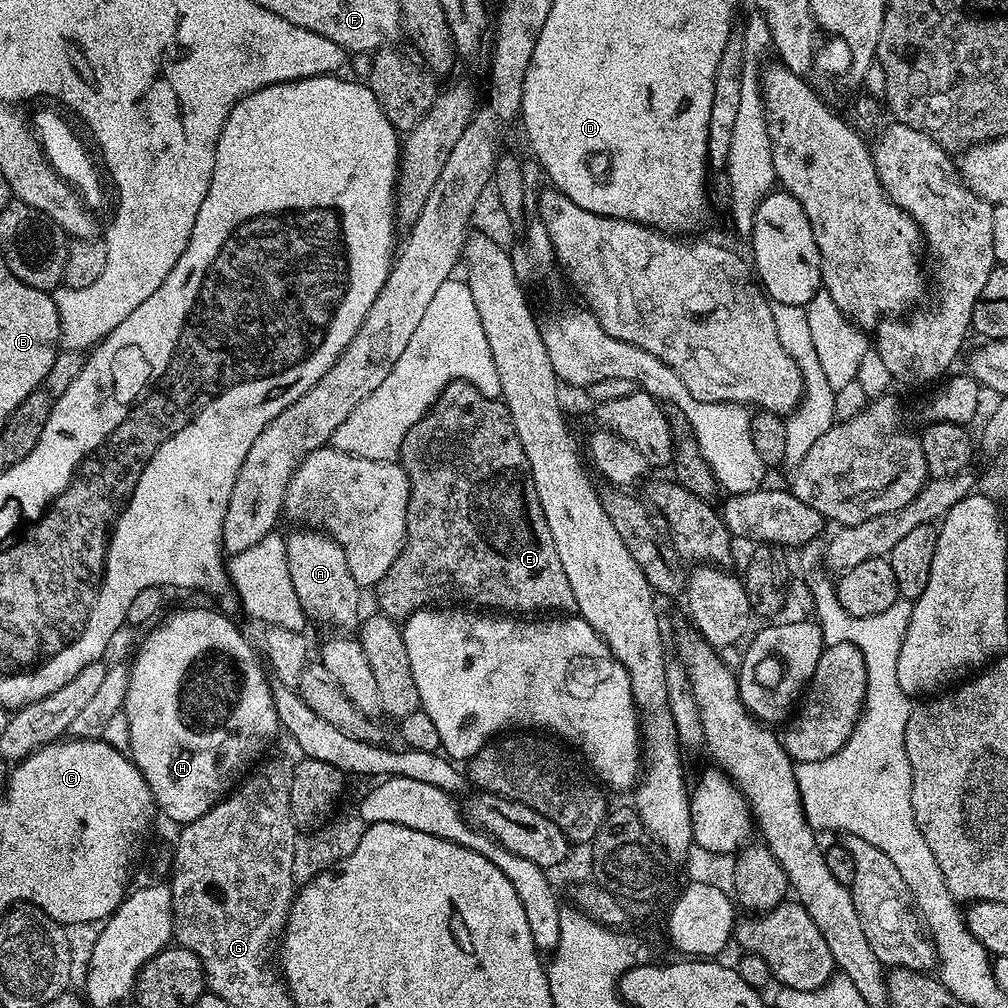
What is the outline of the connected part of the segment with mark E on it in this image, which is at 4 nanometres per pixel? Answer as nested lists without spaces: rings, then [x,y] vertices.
[[[465,380],[450,382],[432,403],[432,411],[426,413],[418,422],[414,422],[414,426],[410,426],[400,447],[398,463],[408,479],[406,538],[398,558],[394,558],[394,566],[386,570],[386,574],[374,588],[376,600],[380,603],[379,611],[383,615],[391,616],[397,622],[403,622],[419,608],[448,605],[475,606],[480,610],[499,610],[504,614],[572,614],[576,612],[574,590],[570,590],[566,570],[562,570],[558,550],[554,550],[554,538],[550,538],[550,526],[546,526],[546,514],[542,514],[542,506],[538,502],[538,490],[534,490],[534,478],[530,474],[530,462],[526,462],[526,450],[522,450],[522,442],[518,442],[514,422],[503,400],[496,396],[482,394],[480,389],[475,388],[473,384],[467,384]]]

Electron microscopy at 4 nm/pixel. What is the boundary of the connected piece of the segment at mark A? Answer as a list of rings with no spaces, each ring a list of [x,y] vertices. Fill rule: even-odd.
[[[300,526],[295,530],[297,532],[284,536],[286,566],[290,570],[290,582],[305,617],[312,619],[313,616],[318,623],[329,624],[332,630],[355,629],[362,616],[362,589],[354,582],[354,574],[350,574],[346,566],[346,554],[342,546],[315,528]]]

